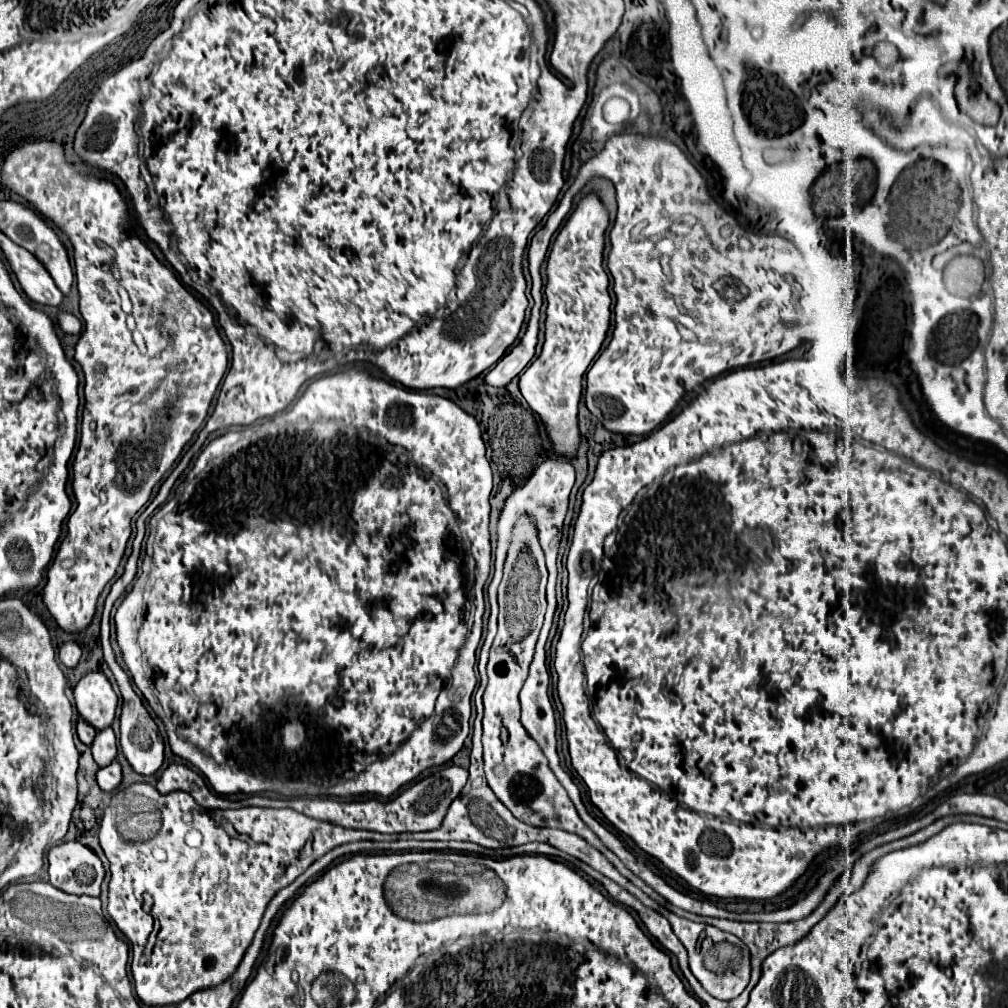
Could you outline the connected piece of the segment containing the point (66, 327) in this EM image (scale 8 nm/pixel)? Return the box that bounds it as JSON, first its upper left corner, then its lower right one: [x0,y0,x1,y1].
[58,312,82,334]

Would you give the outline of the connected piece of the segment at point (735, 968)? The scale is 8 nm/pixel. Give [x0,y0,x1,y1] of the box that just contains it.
[640,894,750,1000]

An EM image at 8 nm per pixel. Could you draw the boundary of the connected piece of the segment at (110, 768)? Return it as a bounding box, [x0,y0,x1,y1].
[96,760,122,792]

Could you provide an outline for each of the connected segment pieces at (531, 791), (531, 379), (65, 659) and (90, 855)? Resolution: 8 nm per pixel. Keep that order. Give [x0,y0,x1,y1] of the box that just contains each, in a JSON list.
[[484,514,630,876],[520,196,610,456],[58,642,82,668],[48,842,104,896]]

